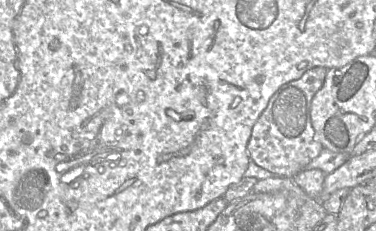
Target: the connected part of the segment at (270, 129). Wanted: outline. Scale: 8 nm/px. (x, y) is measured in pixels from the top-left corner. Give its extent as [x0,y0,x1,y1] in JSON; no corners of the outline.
[247,67,326,178]

